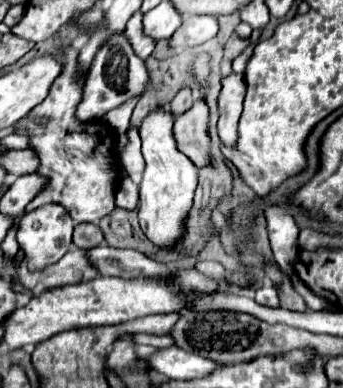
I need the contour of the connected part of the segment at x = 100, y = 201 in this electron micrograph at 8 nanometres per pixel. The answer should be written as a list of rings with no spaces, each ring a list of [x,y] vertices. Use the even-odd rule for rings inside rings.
[[[73,46],[61,48],[65,54],[65,66],[61,76],[53,82],[49,96],[25,116],[19,128],[19,134],[31,136],[31,146],[37,150],[41,166],[39,174],[49,176],[47,188],[27,204],[25,212],[35,210],[45,204],[61,204],[73,218],[75,224],[89,222],[97,224],[103,216],[107,216],[115,208],[115,192],[119,186],[119,172],[117,162],[113,158],[113,144],[115,138],[111,136],[109,128],[105,124],[79,124],[71,112],[75,112],[75,104],[79,104],[79,92],[83,90],[83,80],[75,80],[77,68],[75,68],[75,56],[79,54]],[[35,118],[47,118],[49,122],[43,126],[33,124]]]

